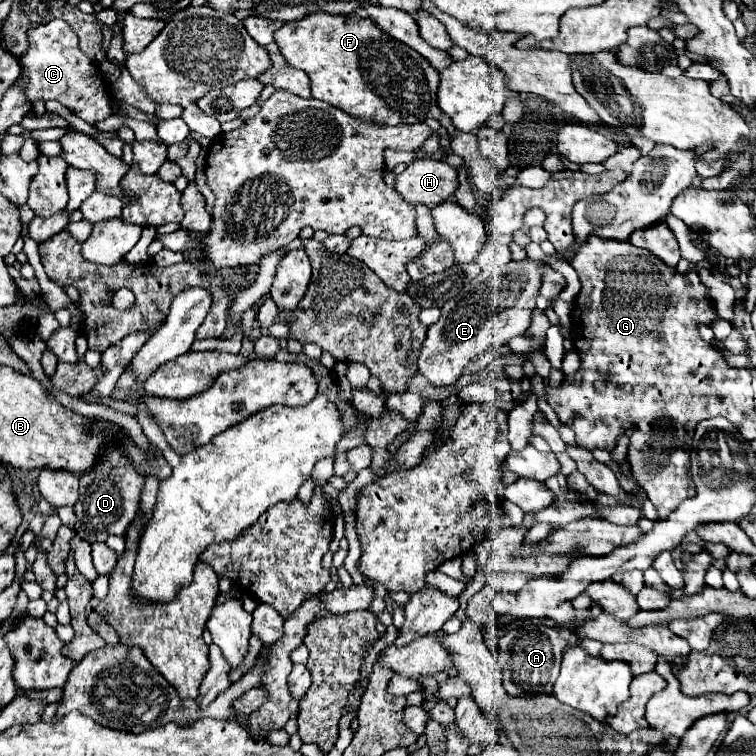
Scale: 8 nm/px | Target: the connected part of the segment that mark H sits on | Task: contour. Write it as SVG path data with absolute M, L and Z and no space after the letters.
M414 159L404 173L396 177L396 191L408 203L438 205L458 189L456 169L446 161Z

